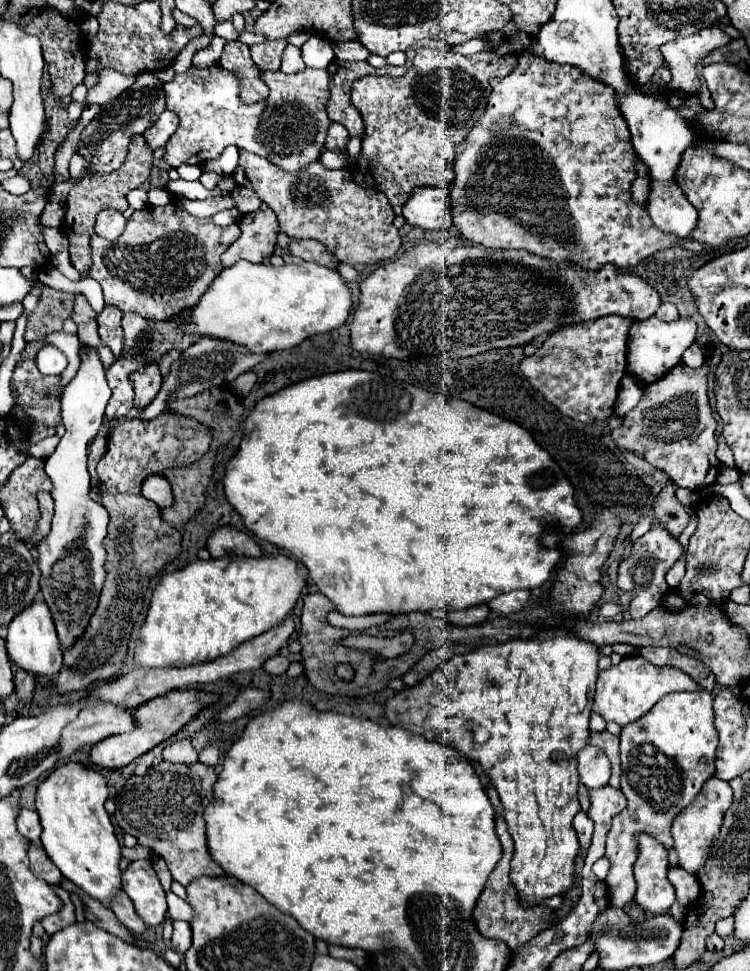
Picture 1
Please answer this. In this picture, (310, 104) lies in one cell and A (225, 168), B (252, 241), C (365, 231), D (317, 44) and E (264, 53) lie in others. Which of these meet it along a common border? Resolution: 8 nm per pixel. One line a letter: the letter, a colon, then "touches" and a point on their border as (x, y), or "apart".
A: touches (222, 152)
B: apart
C: touches (275, 164)
D: touches (316, 68)
E: touches (271, 70)

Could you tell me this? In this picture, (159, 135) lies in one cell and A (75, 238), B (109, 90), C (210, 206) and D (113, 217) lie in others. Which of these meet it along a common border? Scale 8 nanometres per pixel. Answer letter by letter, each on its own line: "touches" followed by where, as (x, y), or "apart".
A: touches (146, 143)
B: apart
C: apart
D: apart

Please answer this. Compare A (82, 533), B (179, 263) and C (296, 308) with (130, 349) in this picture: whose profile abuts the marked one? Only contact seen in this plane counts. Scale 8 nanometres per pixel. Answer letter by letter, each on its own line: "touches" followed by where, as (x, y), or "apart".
A: touches (110, 395)
B: touches (153, 318)
C: touches (186, 323)

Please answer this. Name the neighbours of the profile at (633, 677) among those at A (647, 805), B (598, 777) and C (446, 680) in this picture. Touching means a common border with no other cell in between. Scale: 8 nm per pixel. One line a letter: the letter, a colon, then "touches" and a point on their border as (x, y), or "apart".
A: touches (670, 693)
B: apart
C: touches (594, 691)

